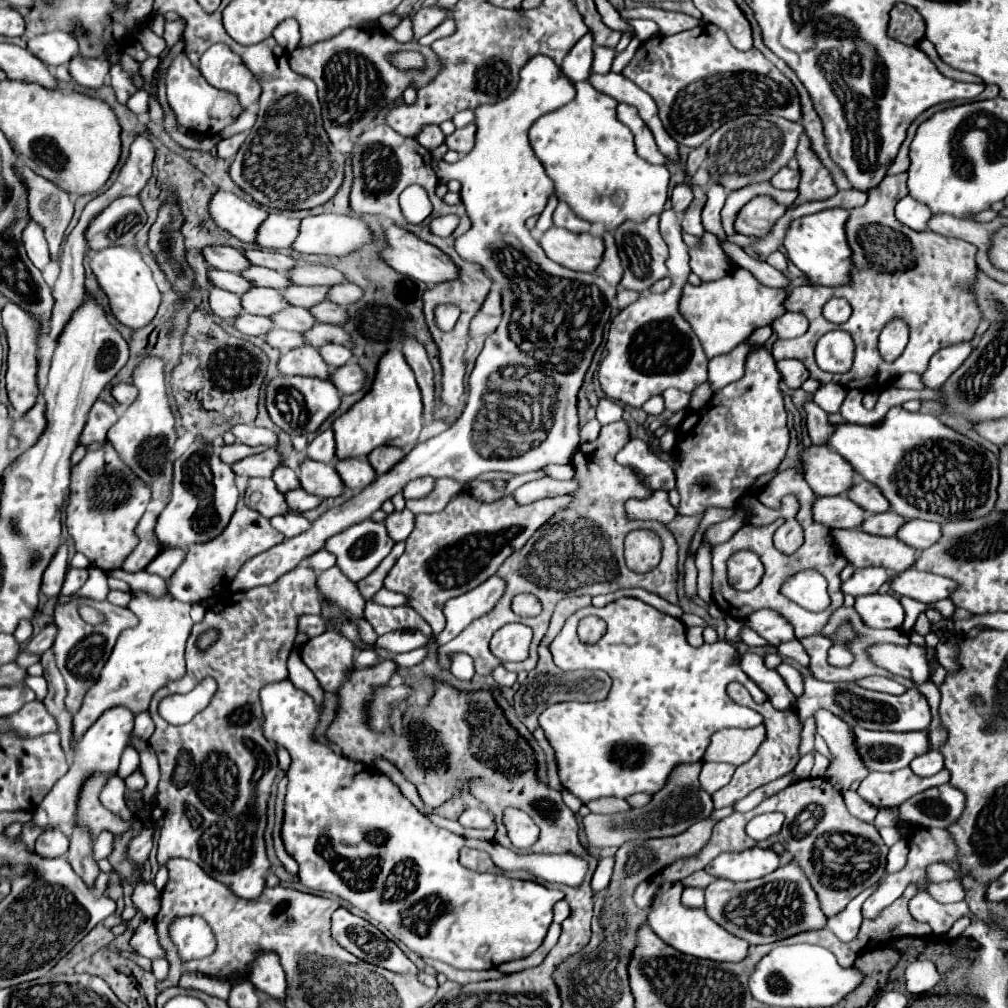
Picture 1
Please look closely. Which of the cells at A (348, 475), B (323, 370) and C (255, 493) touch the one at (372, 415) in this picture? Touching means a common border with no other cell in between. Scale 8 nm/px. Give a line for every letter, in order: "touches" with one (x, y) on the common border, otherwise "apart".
A: touches (350, 458)
B: apart
C: apart

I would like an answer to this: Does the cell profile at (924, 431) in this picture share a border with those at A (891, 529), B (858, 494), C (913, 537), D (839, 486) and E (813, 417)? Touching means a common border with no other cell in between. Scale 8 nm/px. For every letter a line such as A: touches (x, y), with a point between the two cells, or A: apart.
A: touches (899, 514)
B: touches (879, 488)
C: touches (926, 520)
D: touches (844, 459)
E: touches (831, 435)

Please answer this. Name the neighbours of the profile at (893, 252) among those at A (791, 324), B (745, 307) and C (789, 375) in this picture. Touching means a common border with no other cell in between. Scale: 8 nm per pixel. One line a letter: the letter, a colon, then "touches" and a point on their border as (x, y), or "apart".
A: touches (807, 327)
B: touches (783, 304)
C: touches (799, 360)

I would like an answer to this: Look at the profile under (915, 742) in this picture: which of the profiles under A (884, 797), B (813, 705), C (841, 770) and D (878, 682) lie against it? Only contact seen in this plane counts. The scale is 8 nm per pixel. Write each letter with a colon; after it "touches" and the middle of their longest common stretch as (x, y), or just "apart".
A: touches (889, 771)
B: touches (888, 730)
C: touches (859, 749)
D: apart

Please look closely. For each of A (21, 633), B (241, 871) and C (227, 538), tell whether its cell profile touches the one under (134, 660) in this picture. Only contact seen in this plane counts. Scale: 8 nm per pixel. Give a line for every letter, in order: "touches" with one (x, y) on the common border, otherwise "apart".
A: apart
B: touches (156, 691)
C: touches (178, 599)

